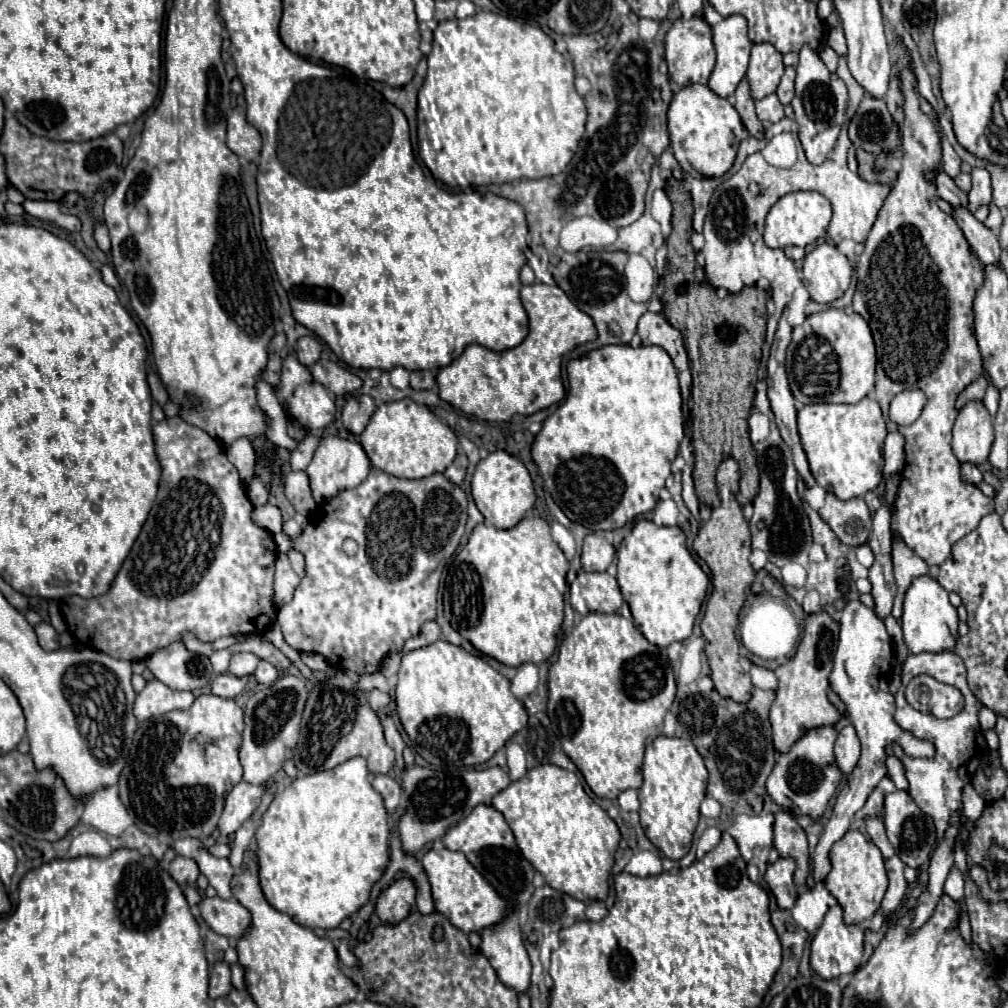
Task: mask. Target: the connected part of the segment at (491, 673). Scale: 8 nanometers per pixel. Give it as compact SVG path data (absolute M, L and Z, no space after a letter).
M439 640L431 646L407 652L397 676L397 714L403 722L405 732L413 740L417 754L421 754L433 766L449 762L461 766L483 764L527 724L527 712L523 704L511 694L509 680L493 670L483 658L469 654L461 646L453 646L447 640Z

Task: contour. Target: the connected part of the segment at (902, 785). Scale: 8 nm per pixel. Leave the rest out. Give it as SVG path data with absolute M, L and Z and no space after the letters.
M889 756L887 758L887 770L889 770L889 778L895 782L895 786L899 790L905 790L909 786L907 778L905 778L905 768L903 768L903 762L895 756Z

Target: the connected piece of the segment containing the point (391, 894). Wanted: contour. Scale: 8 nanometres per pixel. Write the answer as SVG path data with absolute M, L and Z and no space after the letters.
M401 878L381 892L375 912L385 924L399 924L409 916L413 904L415 904L415 884L409 878Z

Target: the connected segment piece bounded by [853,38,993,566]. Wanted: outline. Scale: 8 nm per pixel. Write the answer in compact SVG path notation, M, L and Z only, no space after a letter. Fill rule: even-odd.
M893 38L897 48L899 88L903 92L905 128L903 128L903 156L897 180L879 212L875 226L865 242L865 250L857 262L857 290L853 296L853 310L861 314L873 332L877 346L877 384L875 394L881 404L887 430L901 432L905 438L905 470L901 472L899 494L891 516L893 538L903 540L917 556L921 556L929 566L941 566L951 556L951 546L965 534L975 530L983 516L993 512L993 498L985 496L975 484L961 478L961 462L951 450L951 428L957 418L955 398L957 394L983 374L983 358L975 340L973 330L973 298L983 286L985 272L983 264L971 250L957 222L947 216L935 202L933 174L941 170L941 140L937 136L935 124L919 108L919 94L915 86L915 74L911 68L911 54L905 44ZM921 388L927 396L927 404L921 416L911 426L897 426L889 420L889 402L893 394L903 390Z

